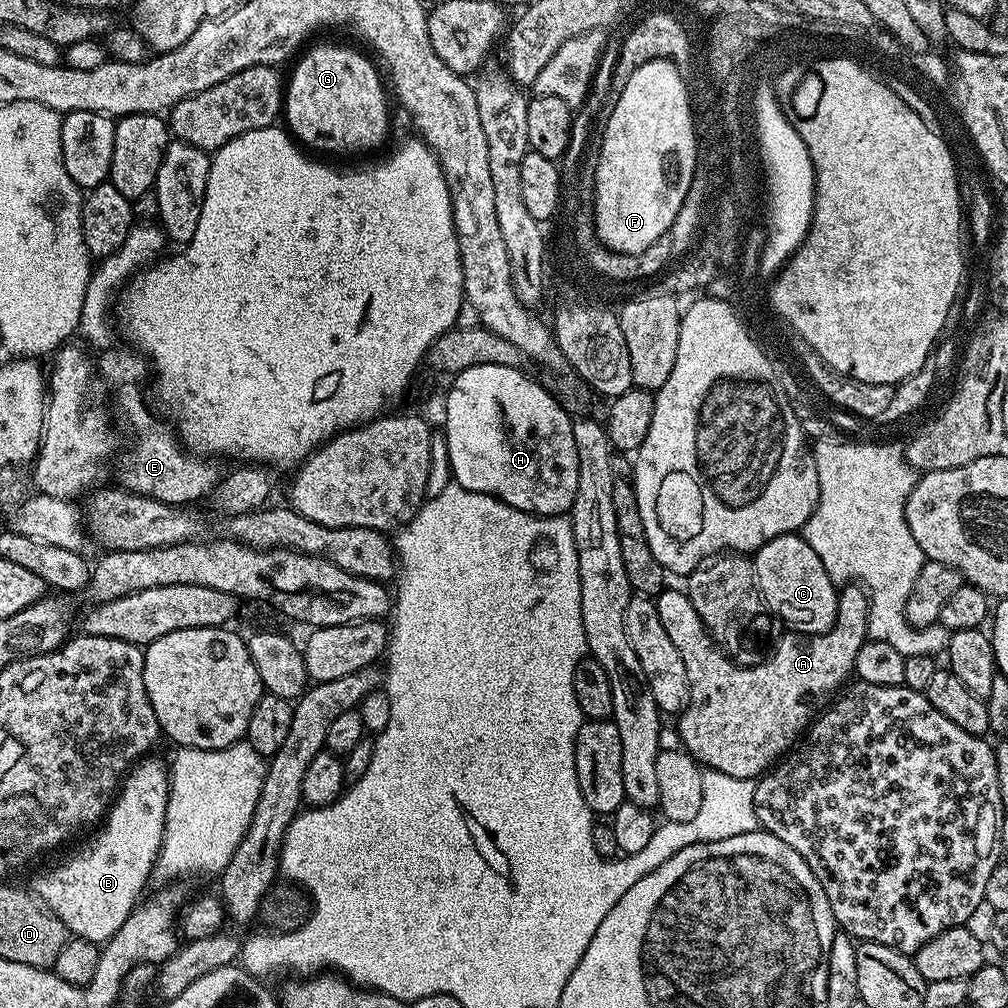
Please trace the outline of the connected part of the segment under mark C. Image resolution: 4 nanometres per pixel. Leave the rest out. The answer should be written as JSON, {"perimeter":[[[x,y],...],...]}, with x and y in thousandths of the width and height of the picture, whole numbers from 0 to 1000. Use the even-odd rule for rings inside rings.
{"perimeter":[[[782,529],[765,535],[750,546],[746,557],[755,594],[764,607],[772,609],[798,631],[813,630],[826,623],[830,613],[831,583],[797,531]]]}

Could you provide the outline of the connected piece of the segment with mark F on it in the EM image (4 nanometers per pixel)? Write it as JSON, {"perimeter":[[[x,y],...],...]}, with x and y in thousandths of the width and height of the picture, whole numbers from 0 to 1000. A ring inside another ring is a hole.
{"perimeter":[[[652,59],[645,60],[633,66],[626,73],[624,80],[621,81],[620,88],[609,105],[608,112],[600,123],[599,135],[596,137],[596,151],[593,157],[590,187],[590,233],[594,235],[594,241],[598,245],[612,252],[636,252],[642,246],[654,238],[660,237],[664,232],[663,225],[667,221],[672,221],[673,215],[678,211],[678,197],[681,196],[682,189],[688,177],[691,159],[691,135],[690,135],[690,116],[688,114],[687,97],[685,94],[684,80],[680,72],[676,69],[670,60]]]}

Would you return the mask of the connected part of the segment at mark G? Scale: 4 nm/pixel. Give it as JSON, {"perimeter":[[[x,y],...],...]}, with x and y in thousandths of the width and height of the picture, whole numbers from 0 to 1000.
{"perimeter":[[[313,44],[295,62],[290,76],[284,79],[280,111],[283,116],[286,114],[285,126],[299,144],[307,143],[321,151],[357,151],[379,142],[385,131],[385,99],[381,96],[381,83],[372,65],[355,49],[344,48],[341,44]]]}

